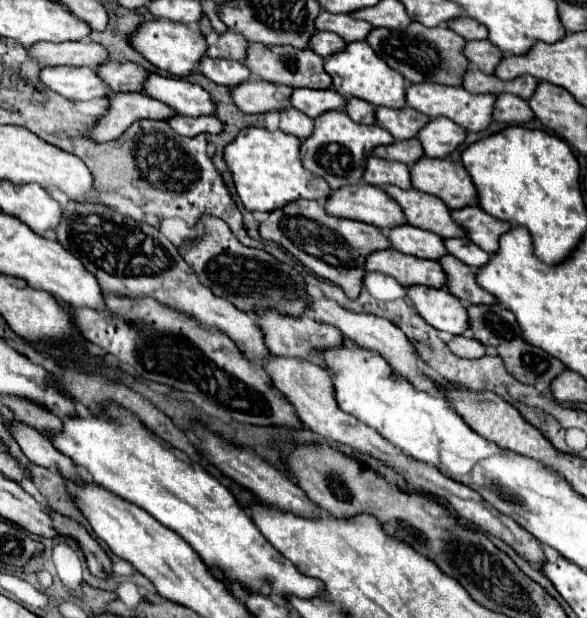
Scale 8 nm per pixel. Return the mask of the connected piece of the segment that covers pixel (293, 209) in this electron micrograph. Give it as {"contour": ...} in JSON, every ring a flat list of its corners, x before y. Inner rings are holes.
{"contour":[[293,201,291,205,269,213,269,219,261,223,259,231,263,239,281,245,315,275,339,285,349,299,357,299,361,293,363,277,367,273,367,255,391,247,391,241,385,233,381,233,381,229,361,221,333,217,325,211,321,201]]}

